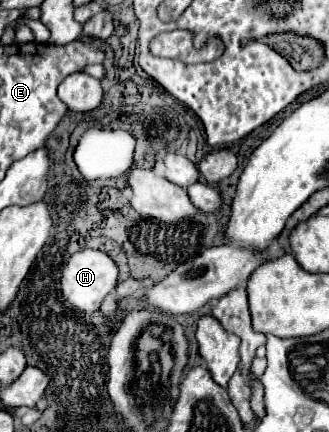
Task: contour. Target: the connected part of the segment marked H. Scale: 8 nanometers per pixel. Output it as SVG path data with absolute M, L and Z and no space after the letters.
M82 249L78 253L74 253L68 261L68 265L64 267L62 273L62 295L64 299L70 303L72 309L78 311L98 311L100 303L104 301L104 297L118 285L118 267L116 263L102 251L94 251L94 249Z

